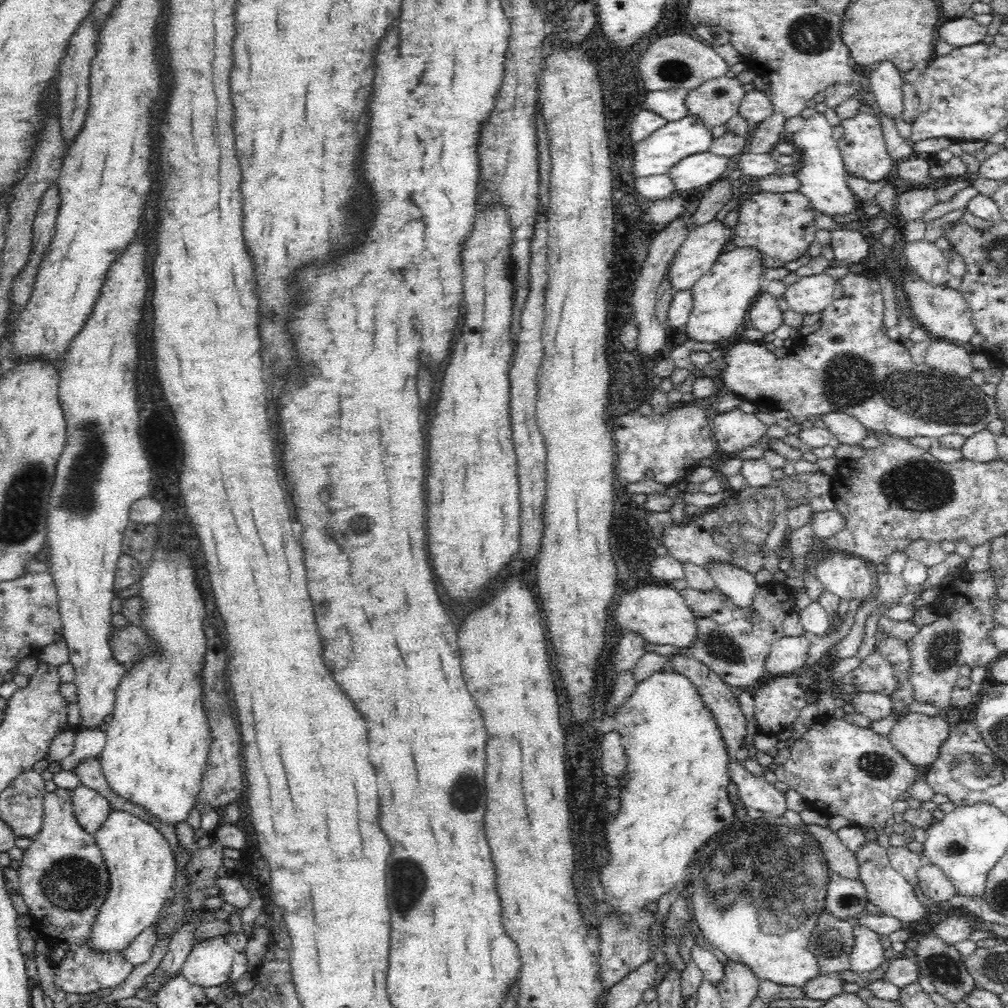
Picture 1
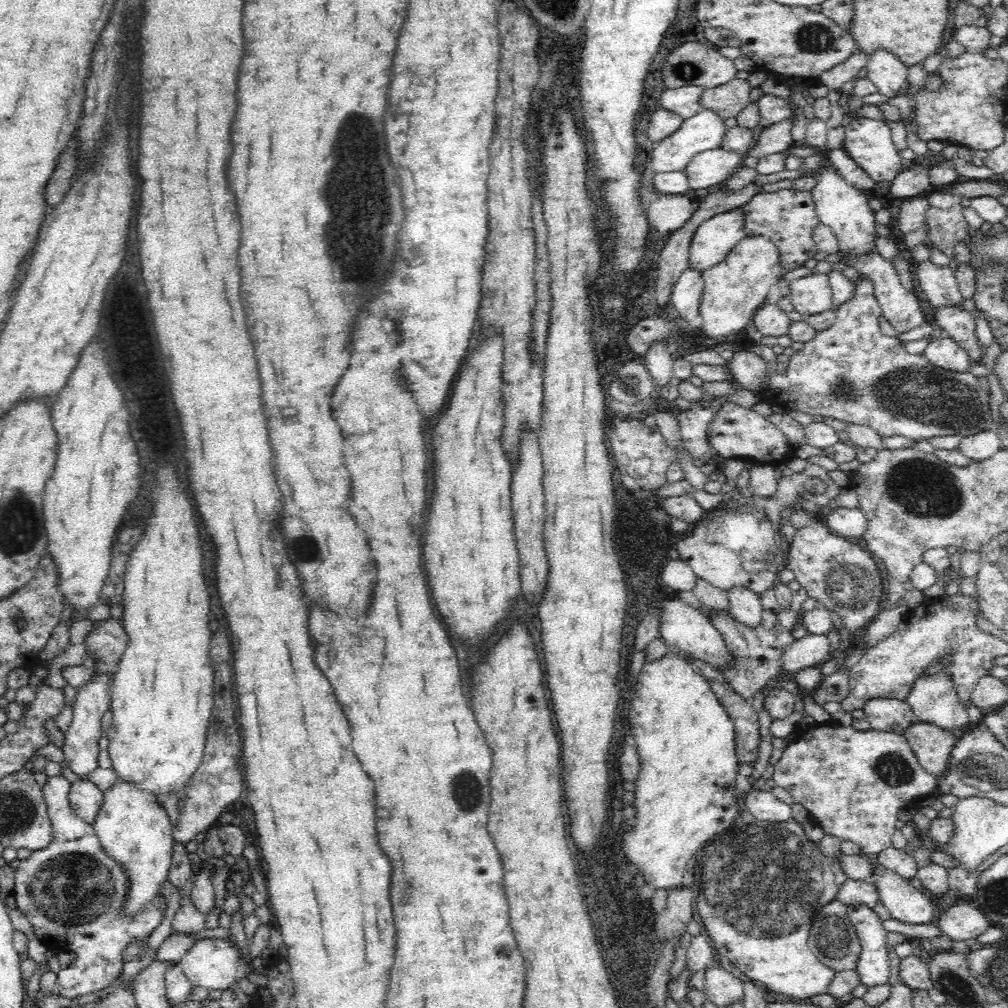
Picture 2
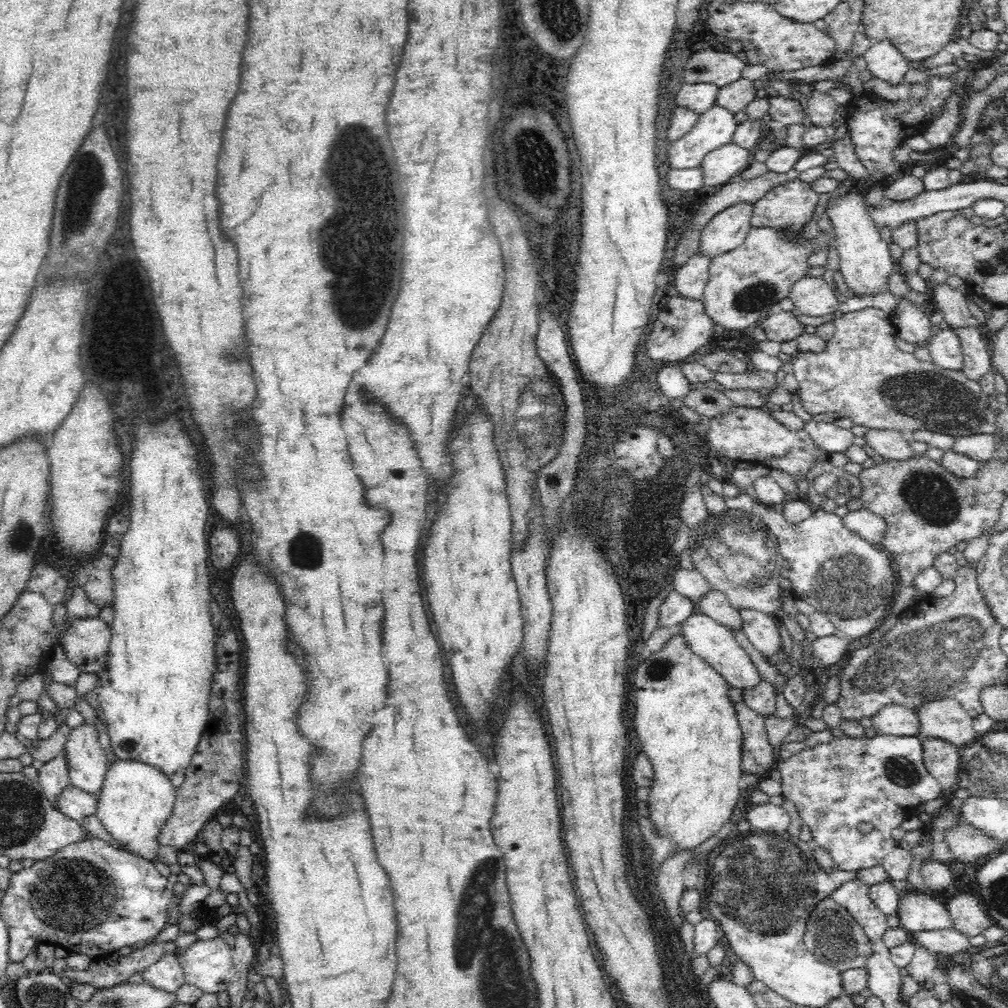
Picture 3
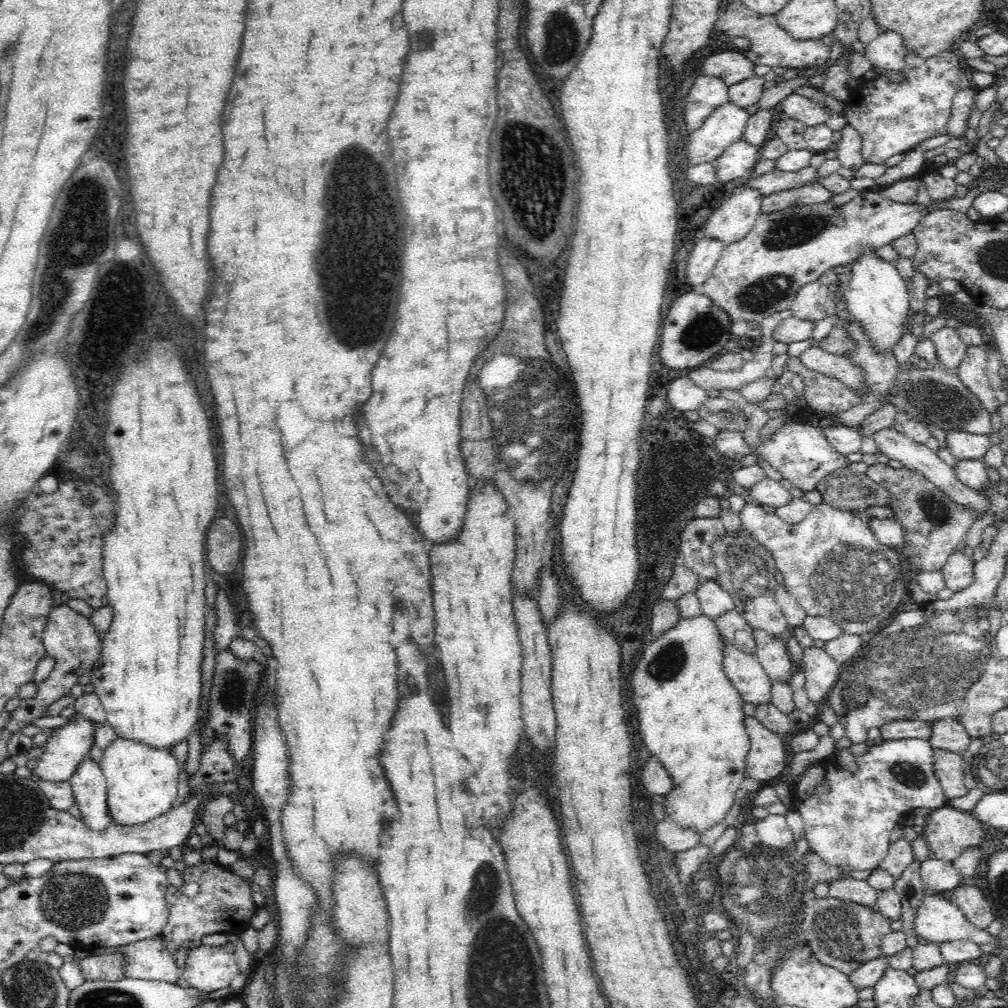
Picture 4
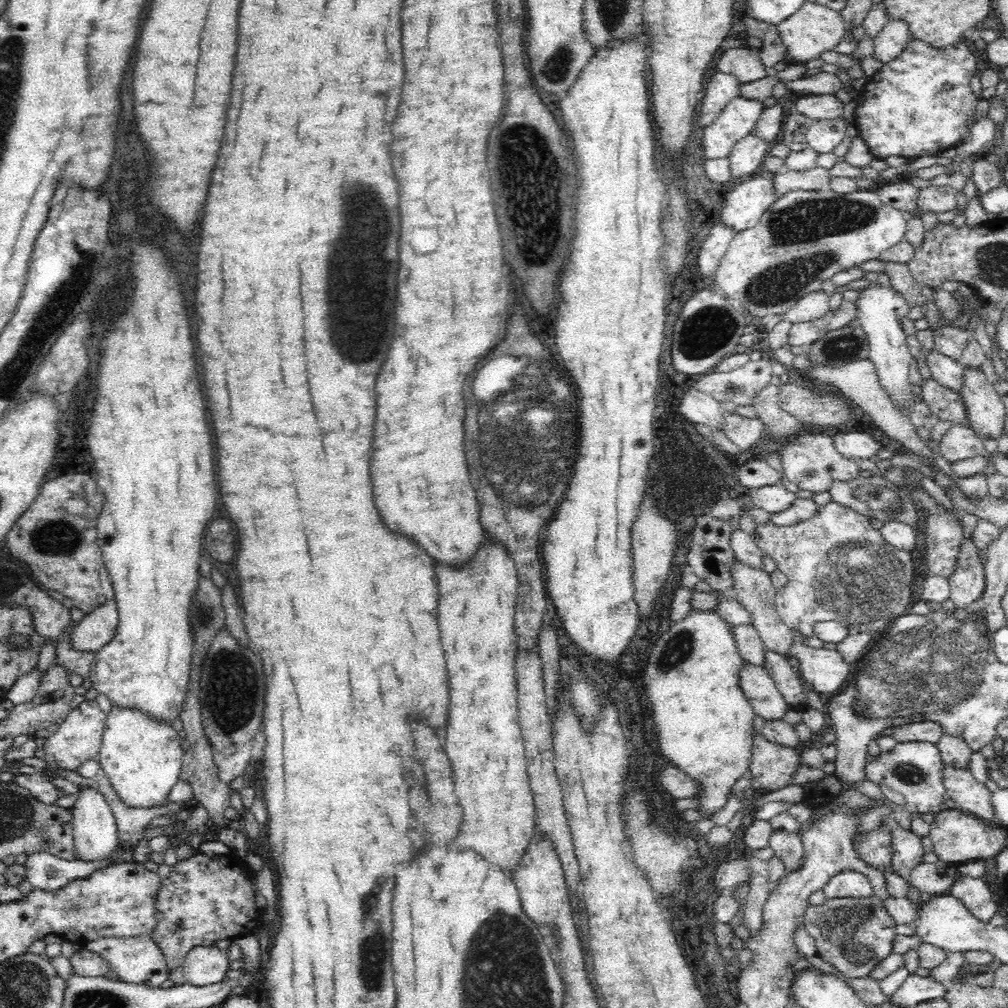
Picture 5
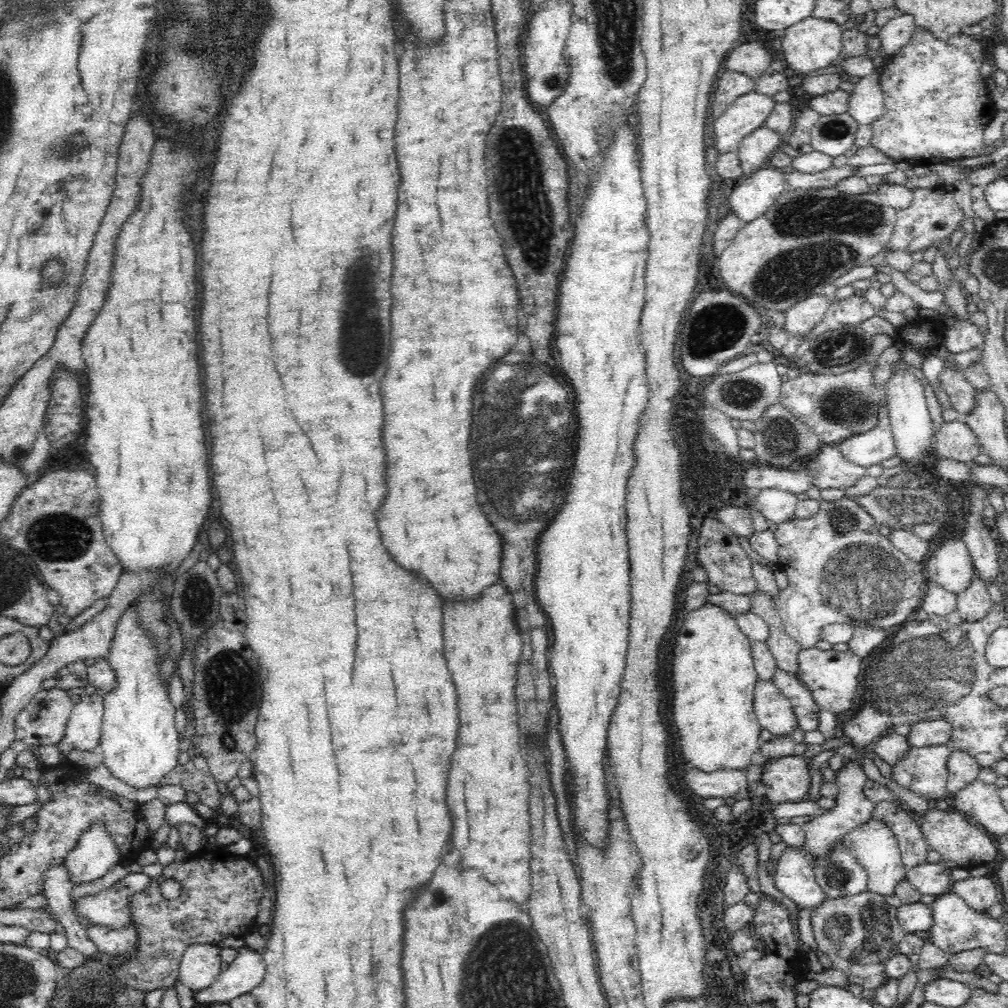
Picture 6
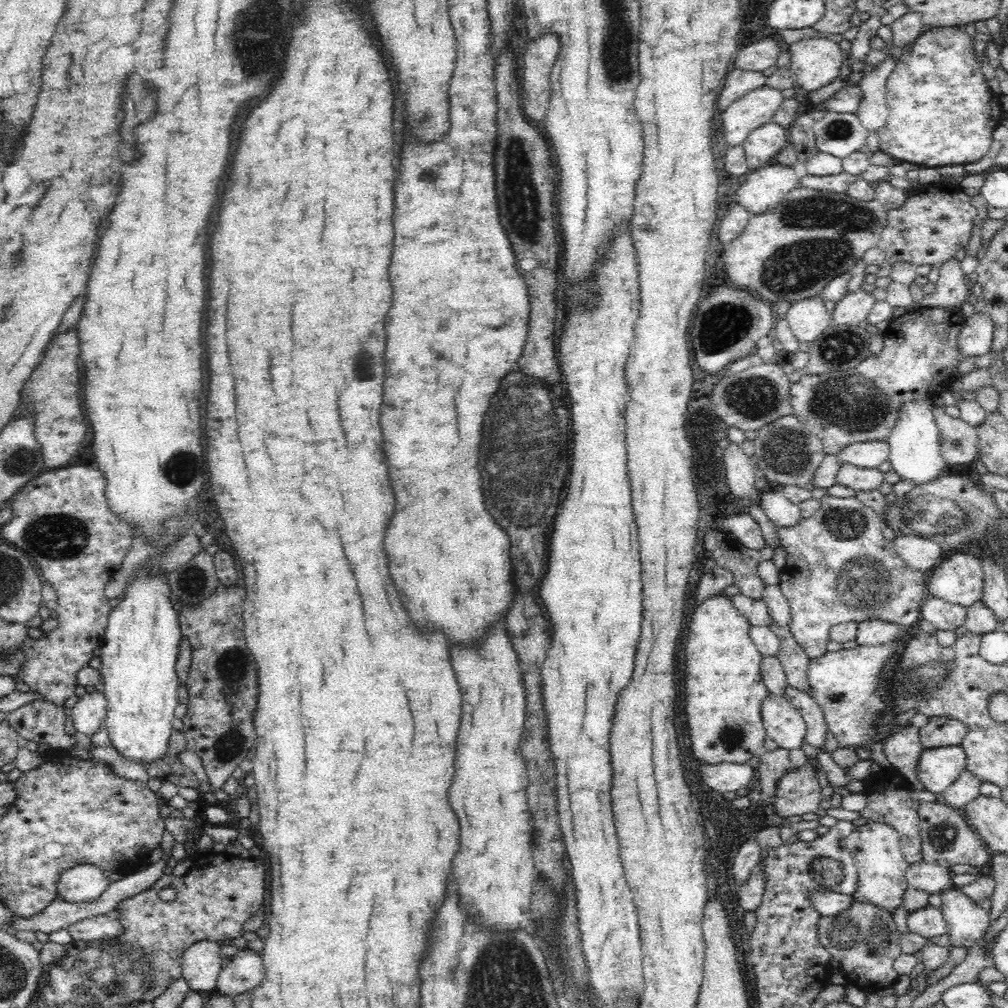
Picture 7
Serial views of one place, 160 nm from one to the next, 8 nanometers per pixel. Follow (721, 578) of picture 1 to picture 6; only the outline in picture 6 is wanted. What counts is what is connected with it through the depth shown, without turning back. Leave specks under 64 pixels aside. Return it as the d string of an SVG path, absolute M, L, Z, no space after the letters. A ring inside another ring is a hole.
M778 666L774 670L772 684L780 689L780 692L791 702L799 727L805 732L816 730L818 728L818 711L820 707L816 704L810 689L807 689L796 677L780 670Z

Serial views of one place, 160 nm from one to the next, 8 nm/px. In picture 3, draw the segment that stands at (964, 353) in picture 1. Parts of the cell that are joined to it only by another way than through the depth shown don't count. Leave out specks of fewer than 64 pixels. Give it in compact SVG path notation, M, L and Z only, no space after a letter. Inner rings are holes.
M935 328L926 346L932 362L941 369L962 371L963 350L959 335L952 329Z

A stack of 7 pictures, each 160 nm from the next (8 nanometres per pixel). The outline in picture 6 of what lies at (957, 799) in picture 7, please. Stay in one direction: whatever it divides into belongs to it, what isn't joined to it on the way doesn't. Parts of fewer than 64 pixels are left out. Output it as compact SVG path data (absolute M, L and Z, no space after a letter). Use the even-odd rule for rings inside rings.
M952 748L947 760L947 769L947 794L951 798L952 794L978 779L981 766L970 754Z

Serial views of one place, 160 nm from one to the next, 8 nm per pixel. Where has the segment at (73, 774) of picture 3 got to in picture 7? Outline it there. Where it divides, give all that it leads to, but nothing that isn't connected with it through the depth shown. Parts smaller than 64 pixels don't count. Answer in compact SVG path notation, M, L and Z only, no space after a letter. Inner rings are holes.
M76 865L66 870L57 884L57 893L66 902L95 901L111 883L108 871L98 865Z

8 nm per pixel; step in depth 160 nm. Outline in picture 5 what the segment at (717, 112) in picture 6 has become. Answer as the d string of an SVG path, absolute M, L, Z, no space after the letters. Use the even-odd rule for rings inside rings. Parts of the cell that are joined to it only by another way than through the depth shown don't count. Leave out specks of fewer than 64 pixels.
M720 72L712 74L704 94L704 102L700 106L698 125L706 127L712 124L718 115L734 98L740 94L740 83L736 77Z

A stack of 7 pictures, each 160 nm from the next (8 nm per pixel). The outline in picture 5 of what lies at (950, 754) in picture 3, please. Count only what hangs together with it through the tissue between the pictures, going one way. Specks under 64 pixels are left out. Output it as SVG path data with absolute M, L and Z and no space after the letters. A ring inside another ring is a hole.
M945 765L943 771L946 797L955 802L956 808L994 825L996 815L992 808L991 792L985 783L978 782L967 768Z

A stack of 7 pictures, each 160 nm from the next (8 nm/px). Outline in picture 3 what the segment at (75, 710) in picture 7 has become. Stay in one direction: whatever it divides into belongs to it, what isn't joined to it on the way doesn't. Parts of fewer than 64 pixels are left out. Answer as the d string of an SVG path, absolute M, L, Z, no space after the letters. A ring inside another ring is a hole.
M58 754L56 758L44 762L44 765L37 770L38 782L42 785L44 796L54 807L60 792L71 783L68 767L66 754Z

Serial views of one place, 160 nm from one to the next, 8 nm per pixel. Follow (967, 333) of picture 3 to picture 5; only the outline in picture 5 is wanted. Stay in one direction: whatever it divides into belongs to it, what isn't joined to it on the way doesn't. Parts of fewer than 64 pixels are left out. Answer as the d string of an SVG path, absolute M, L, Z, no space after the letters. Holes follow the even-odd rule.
M965 367L963 370L961 395L964 399L964 406L966 408L965 420L967 424L974 429L982 437L986 439L993 437L997 440L1005 428L1005 404L1001 402L1000 395L996 387L986 380L986 375L982 369L970 369Z

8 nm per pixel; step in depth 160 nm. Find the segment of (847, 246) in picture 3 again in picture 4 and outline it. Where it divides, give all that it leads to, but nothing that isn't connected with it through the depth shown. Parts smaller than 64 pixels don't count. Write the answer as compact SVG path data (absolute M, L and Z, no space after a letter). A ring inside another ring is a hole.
M876 252L862 253L851 263L848 290L844 294L847 304L845 314L860 321L860 328L864 329L874 353L882 357L884 353L893 353L904 334L903 324L910 306L906 282L896 265L880 259Z

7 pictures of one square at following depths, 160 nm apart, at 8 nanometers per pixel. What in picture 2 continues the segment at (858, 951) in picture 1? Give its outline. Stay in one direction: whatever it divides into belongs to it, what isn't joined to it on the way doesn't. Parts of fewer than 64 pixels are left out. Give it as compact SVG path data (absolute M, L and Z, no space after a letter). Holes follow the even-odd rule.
M847 906L847 913L859 936L861 953L855 971L862 984L878 986L888 984L890 958L888 957L887 930L870 906Z

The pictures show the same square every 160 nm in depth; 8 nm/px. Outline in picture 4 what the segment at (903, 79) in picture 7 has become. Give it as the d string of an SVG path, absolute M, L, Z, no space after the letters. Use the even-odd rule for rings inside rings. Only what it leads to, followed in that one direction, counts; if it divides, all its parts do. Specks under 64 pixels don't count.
M908 51L905 57L905 66L902 68L905 81L901 84L891 82L886 76L878 76L876 79L863 80L859 86L851 92L850 101L844 102L843 115L862 137L861 155L864 162L872 164L885 164L886 159L896 154L907 153L916 148L922 140L944 136L946 126L950 120L952 100L960 90L975 88L973 80L968 80L966 70L960 66L961 56L956 56L954 52L944 52L931 58L922 58L916 52Z

